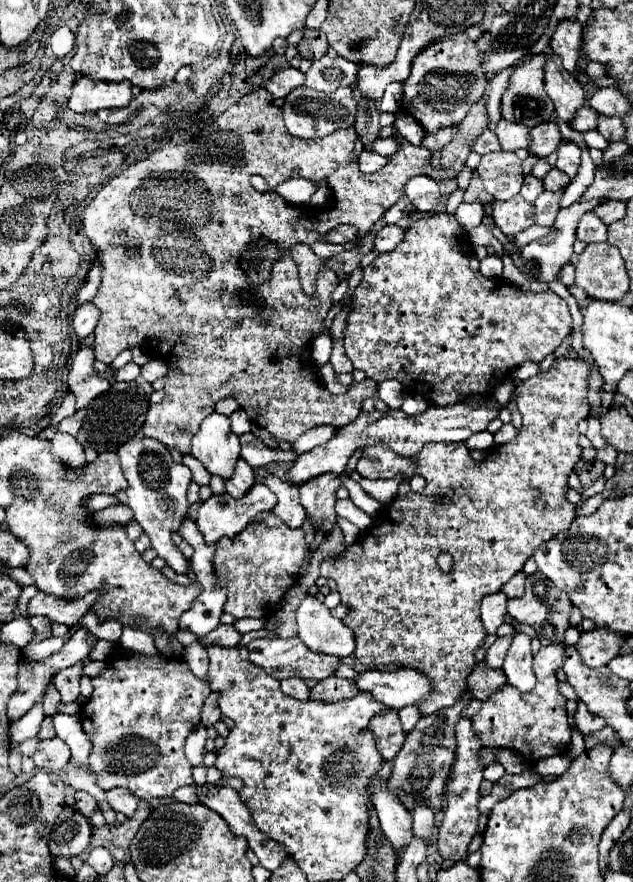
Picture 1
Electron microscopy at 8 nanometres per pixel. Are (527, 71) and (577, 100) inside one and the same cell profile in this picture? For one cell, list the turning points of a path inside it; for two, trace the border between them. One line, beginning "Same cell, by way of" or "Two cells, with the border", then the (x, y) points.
Two cells, with the border (547, 54), (546, 63), (544, 66), (544, 88), (546, 94), (548, 95), (548, 98), (552, 100), (555, 113)

